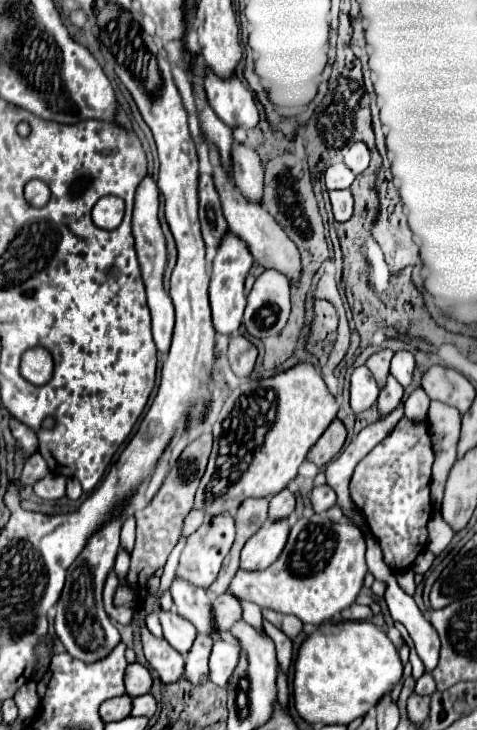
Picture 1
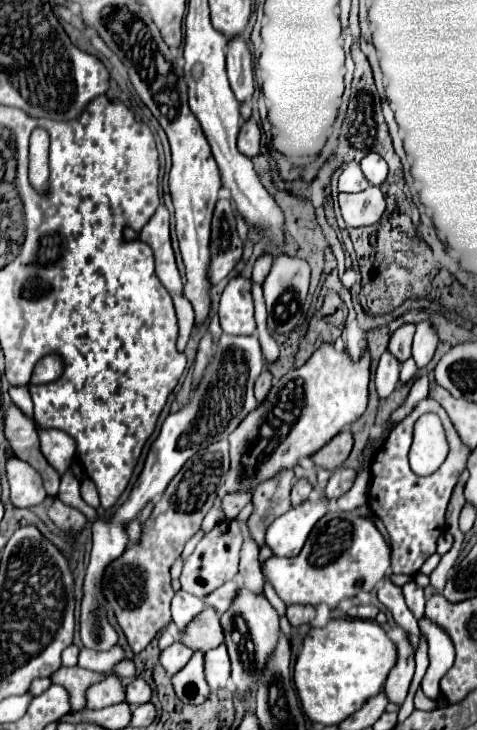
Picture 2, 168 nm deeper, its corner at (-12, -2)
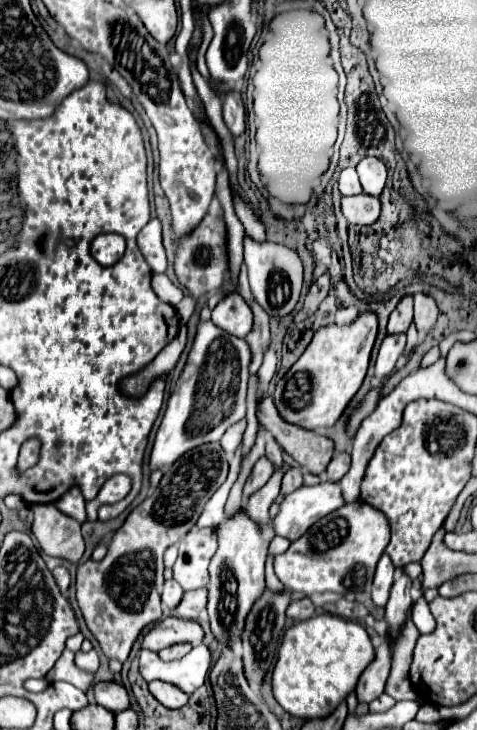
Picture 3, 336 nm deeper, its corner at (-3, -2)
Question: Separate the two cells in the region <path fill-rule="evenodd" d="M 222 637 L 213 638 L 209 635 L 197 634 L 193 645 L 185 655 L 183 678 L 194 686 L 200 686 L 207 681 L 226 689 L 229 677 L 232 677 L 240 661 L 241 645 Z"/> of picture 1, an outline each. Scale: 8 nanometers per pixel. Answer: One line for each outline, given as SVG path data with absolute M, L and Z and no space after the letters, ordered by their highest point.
M197 634L188 655L185 655L183 678L194 686L209 681L209 653L212 651L213 644L213 637Z
M217 637L214 639L212 651L209 653L209 681L216 686L226 689L229 677L232 677L240 661L241 645L233 642L231 638Z

